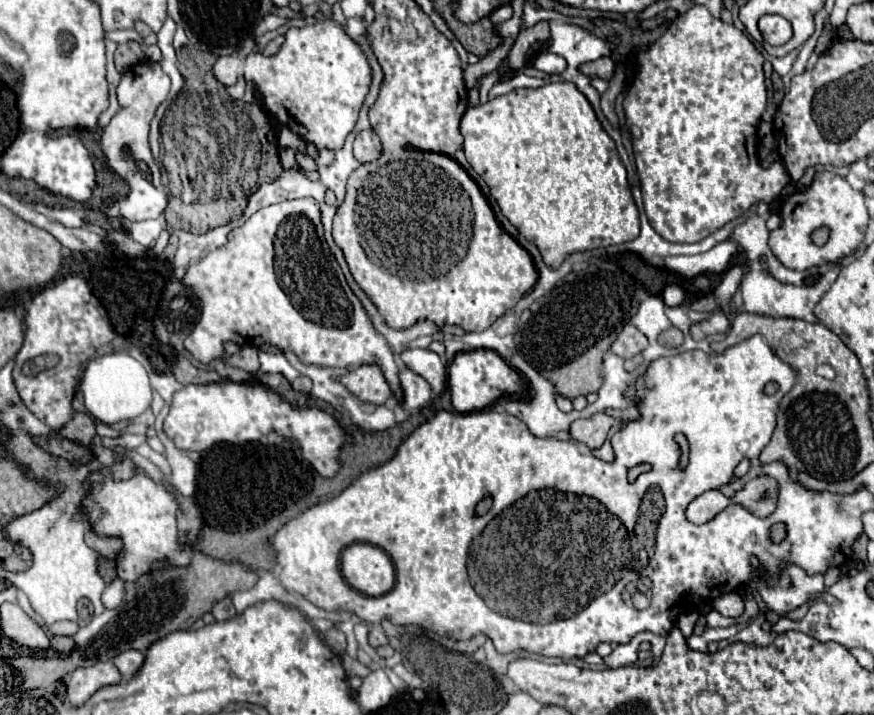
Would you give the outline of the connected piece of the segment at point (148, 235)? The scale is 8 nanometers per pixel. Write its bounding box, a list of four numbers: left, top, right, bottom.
[132,218,164,248]

